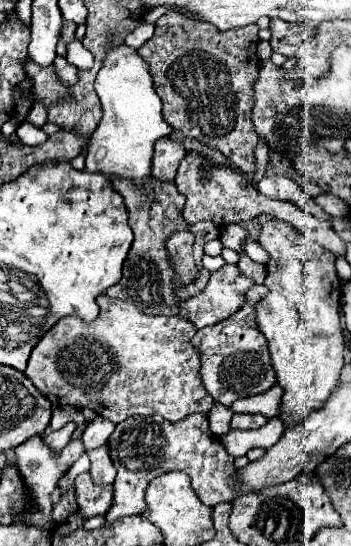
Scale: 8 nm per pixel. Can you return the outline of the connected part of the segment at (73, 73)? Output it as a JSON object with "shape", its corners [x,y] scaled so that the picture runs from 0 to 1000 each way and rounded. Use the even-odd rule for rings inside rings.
{"shape":[[[162,103],[157,114],[151,114],[151,121],[157,121],[162,139],[179,143],[179,150],[191,150],[191,154],[214,154],[219,150],[219,132],[225,128],[219,128],[219,121],[197,117],[185,103]]]}

